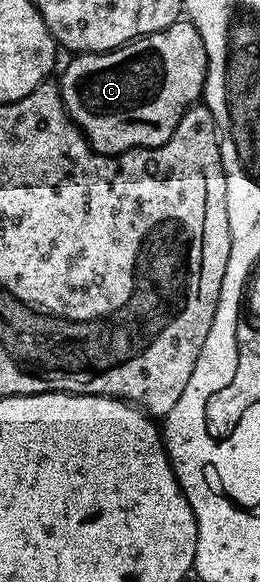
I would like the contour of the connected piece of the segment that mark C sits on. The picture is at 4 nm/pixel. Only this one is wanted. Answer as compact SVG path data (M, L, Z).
M189 20L173 22L155 34L127 42L101 54L79 53L66 66L60 77L62 103L82 135L97 154L117 156L125 150L162 146L176 132L184 112L203 97L206 82L207 58L204 40Z

